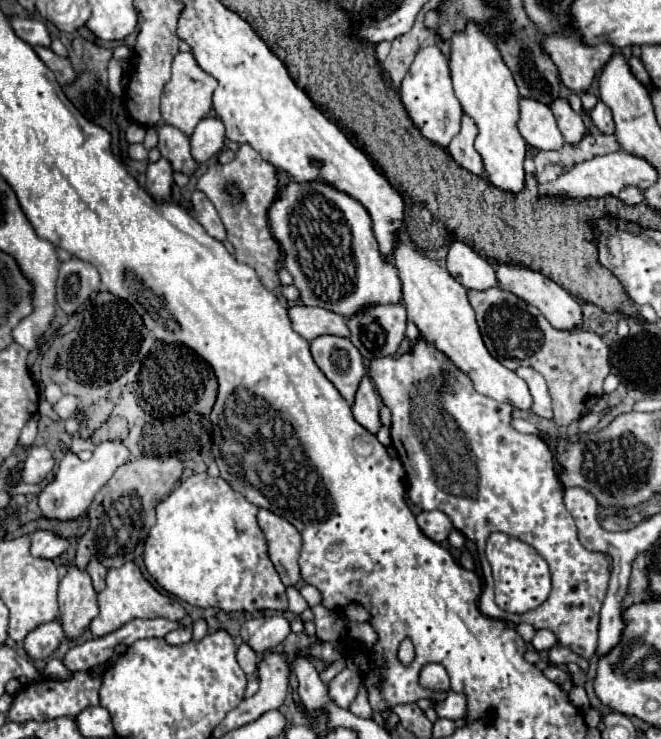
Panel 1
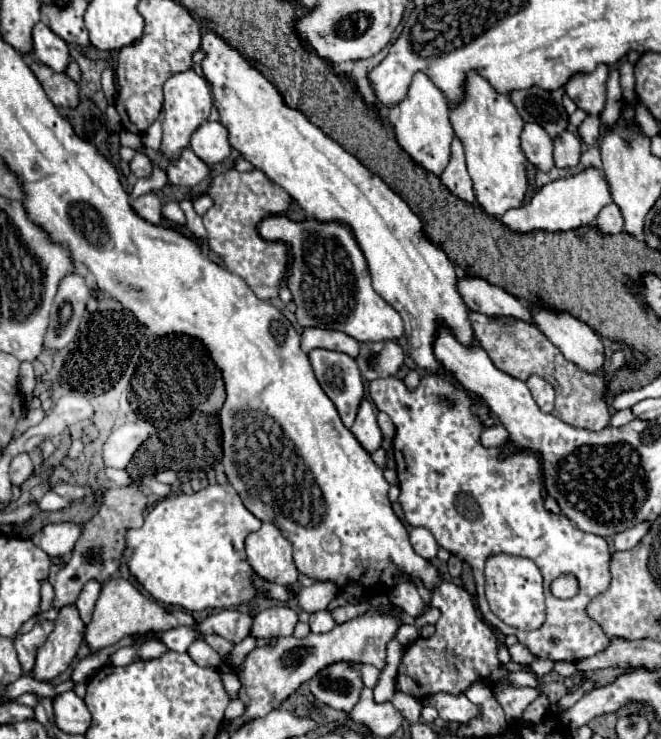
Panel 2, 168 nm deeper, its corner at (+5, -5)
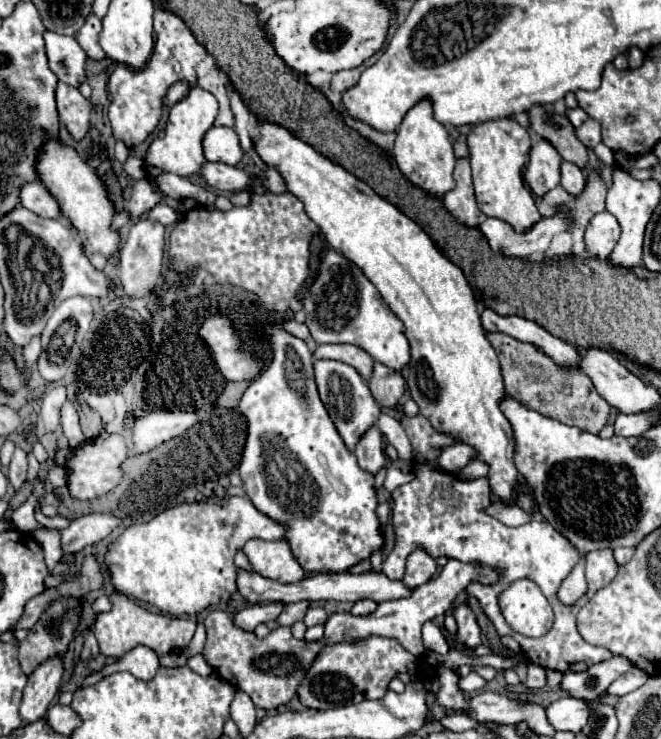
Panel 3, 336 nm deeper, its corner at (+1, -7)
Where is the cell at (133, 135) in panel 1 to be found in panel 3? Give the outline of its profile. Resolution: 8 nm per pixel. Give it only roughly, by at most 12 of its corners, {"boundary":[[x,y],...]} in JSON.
{"boundary":[[135,155],[127,157],[123,169],[133,179],[145,177],[145,165]]}

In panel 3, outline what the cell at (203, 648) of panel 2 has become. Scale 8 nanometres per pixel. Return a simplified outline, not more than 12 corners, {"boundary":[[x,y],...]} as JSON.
{"boundary":[[201,653],[189,657],[189,665],[199,675],[211,675],[213,667]]}

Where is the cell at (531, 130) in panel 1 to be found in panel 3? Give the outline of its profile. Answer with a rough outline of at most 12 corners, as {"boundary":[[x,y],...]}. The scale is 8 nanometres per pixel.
{"boundary":[[545,139],[531,147],[525,181],[543,197],[559,185],[561,155]]}

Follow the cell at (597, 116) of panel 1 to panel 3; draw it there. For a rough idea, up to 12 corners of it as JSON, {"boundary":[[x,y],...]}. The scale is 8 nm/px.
{"boundary":[[587,119],[577,129],[577,137],[585,147],[593,149],[601,143],[601,125]]}

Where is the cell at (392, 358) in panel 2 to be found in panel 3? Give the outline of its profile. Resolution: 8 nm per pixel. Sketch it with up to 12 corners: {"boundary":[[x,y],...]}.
{"boundary":[[375,361],[367,381],[381,407],[395,407],[405,391],[399,371]]}

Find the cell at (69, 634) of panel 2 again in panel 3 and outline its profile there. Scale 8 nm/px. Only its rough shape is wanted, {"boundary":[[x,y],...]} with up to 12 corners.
{"boundary":[[45,659],[29,675],[19,711],[31,723],[59,693],[65,661]]}

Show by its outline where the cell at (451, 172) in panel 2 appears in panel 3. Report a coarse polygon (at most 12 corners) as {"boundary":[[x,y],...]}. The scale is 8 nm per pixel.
{"boundary":[[467,157],[455,163],[455,189],[443,205],[467,227],[477,225],[473,195]]}

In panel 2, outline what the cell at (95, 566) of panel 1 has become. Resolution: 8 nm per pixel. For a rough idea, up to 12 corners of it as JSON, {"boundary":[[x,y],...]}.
{"boundary":[[89,581],[83,587],[77,609],[89,625],[101,583]]}

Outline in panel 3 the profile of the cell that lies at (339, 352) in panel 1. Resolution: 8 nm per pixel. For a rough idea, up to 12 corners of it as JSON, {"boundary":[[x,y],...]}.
{"boundary":[[315,361],[315,381],[345,445],[381,413],[347,363]]}

